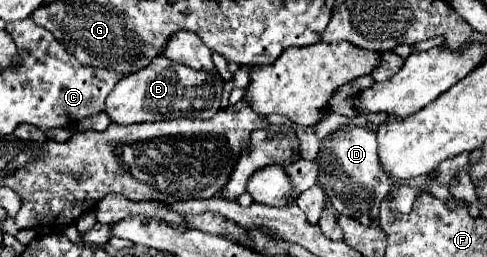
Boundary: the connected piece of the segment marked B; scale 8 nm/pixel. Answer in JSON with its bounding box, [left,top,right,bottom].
[105,56,223,126]

